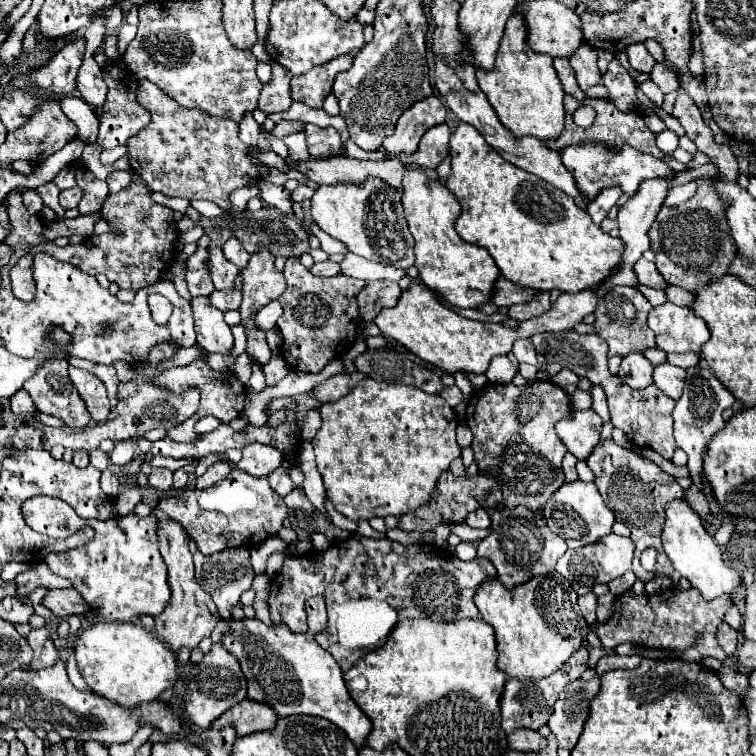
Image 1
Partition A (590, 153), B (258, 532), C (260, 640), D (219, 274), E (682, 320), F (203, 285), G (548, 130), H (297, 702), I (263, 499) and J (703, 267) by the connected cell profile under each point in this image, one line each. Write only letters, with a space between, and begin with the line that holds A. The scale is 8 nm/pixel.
A
B I
C H
D
E
F
G
J

